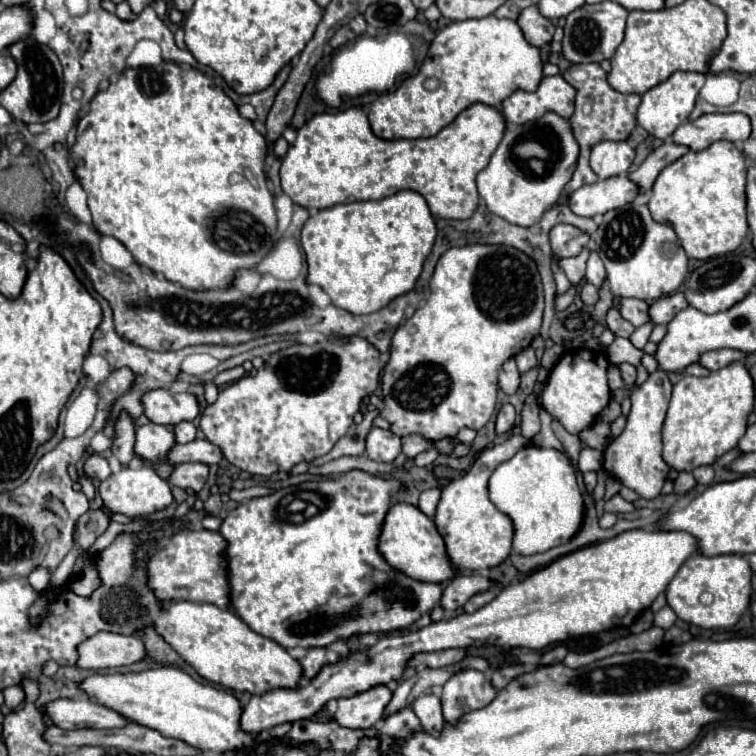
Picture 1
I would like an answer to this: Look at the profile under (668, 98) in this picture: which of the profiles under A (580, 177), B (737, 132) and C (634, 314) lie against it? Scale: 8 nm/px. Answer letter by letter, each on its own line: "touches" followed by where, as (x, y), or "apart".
A: touches (636, 110)
B: touches (678, 126)
C: apart

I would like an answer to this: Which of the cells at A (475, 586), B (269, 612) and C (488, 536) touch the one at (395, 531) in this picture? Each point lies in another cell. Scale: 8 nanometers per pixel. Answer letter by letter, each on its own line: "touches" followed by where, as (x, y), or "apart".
A: touches (452, 578)
B: touches (392, 565)
C: touches (445, 546)

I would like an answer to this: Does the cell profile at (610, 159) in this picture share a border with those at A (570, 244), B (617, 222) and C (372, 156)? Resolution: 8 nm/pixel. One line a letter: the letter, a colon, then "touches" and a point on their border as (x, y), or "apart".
A: apart
B: apart
C: apart

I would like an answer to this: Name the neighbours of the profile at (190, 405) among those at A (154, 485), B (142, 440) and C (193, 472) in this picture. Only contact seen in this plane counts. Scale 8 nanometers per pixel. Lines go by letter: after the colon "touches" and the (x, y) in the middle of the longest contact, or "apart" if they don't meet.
A: apart
B: touches (161, 424)
C: apart

